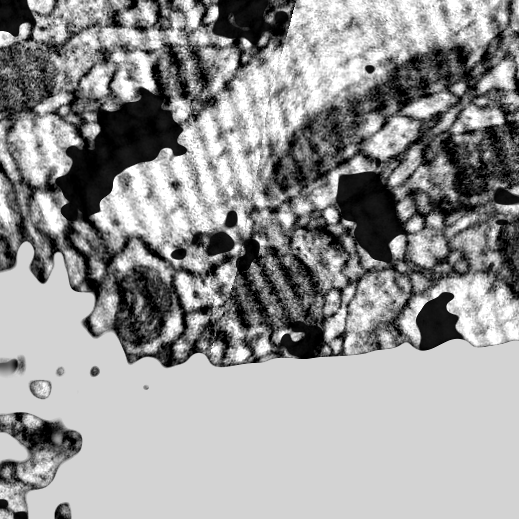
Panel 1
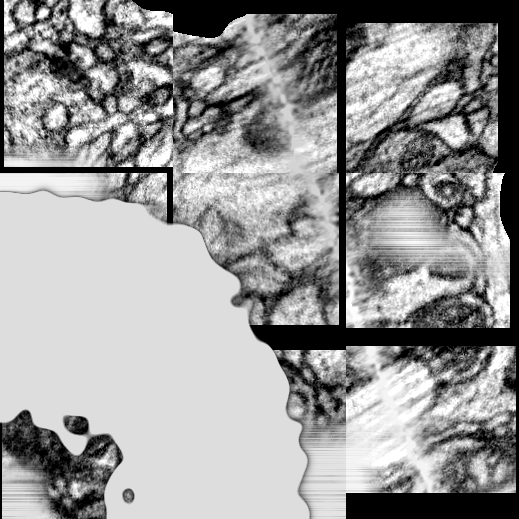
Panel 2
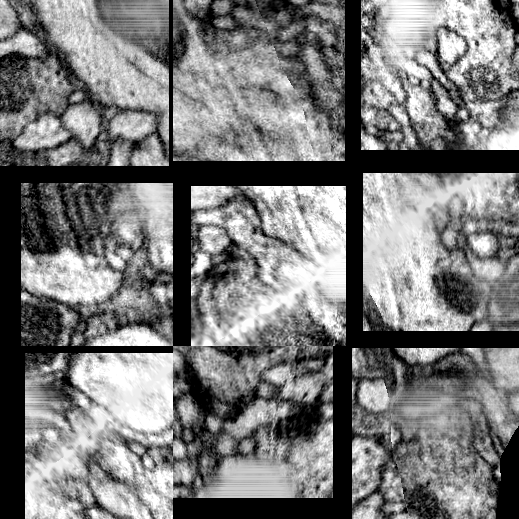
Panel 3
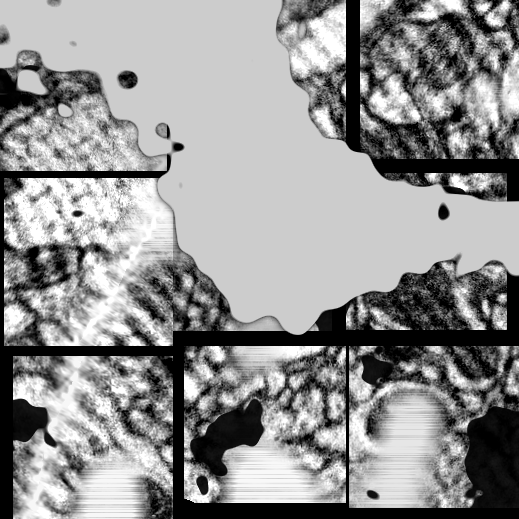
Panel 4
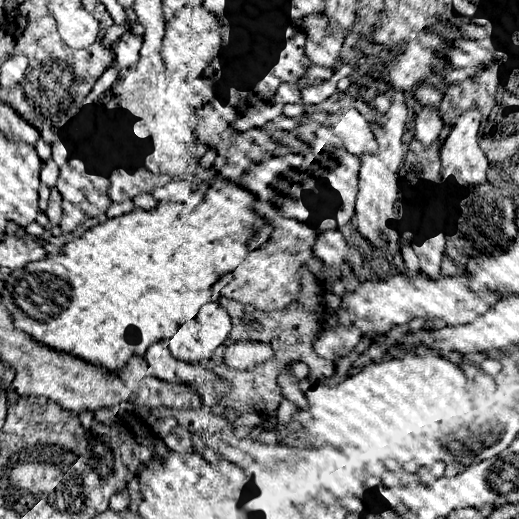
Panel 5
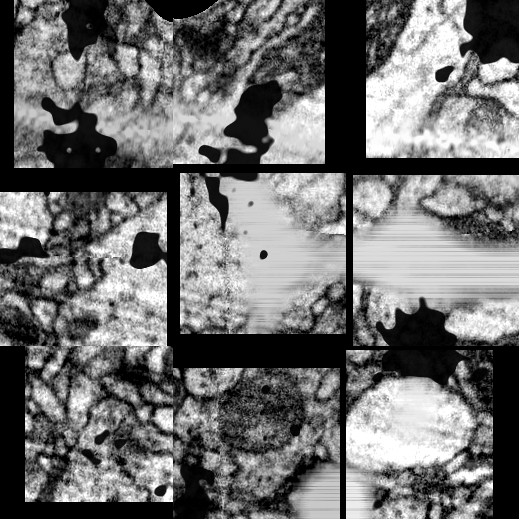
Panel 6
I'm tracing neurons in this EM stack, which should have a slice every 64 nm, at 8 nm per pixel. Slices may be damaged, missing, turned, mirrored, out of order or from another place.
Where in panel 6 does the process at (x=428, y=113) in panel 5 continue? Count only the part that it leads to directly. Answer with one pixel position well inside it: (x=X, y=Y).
(x=418, y=183)

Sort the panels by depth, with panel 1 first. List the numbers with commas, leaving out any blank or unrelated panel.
1, 2, 6, 3, 4, 5

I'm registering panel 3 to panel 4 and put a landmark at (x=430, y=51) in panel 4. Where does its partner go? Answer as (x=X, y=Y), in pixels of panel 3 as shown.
(x=26, y=85)

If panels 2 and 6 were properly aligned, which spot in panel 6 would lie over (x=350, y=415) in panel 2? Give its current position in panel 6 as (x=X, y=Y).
(x=387, y=409)

